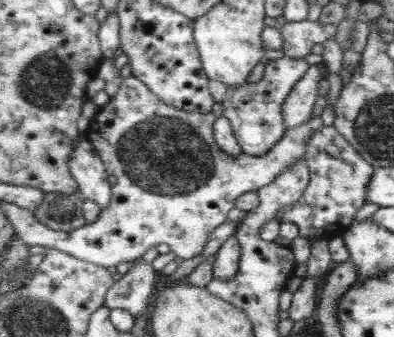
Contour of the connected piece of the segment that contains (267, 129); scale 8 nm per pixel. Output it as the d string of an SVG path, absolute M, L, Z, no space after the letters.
M286 55L267 65L266 75L259 83L249 83L243 87L229 87L222 103L224 116L232 121L237 139L249 155L268 154L288 133L289 125L284 115L285 101L292 91L309 74L312 64L303 59L292 59Z

